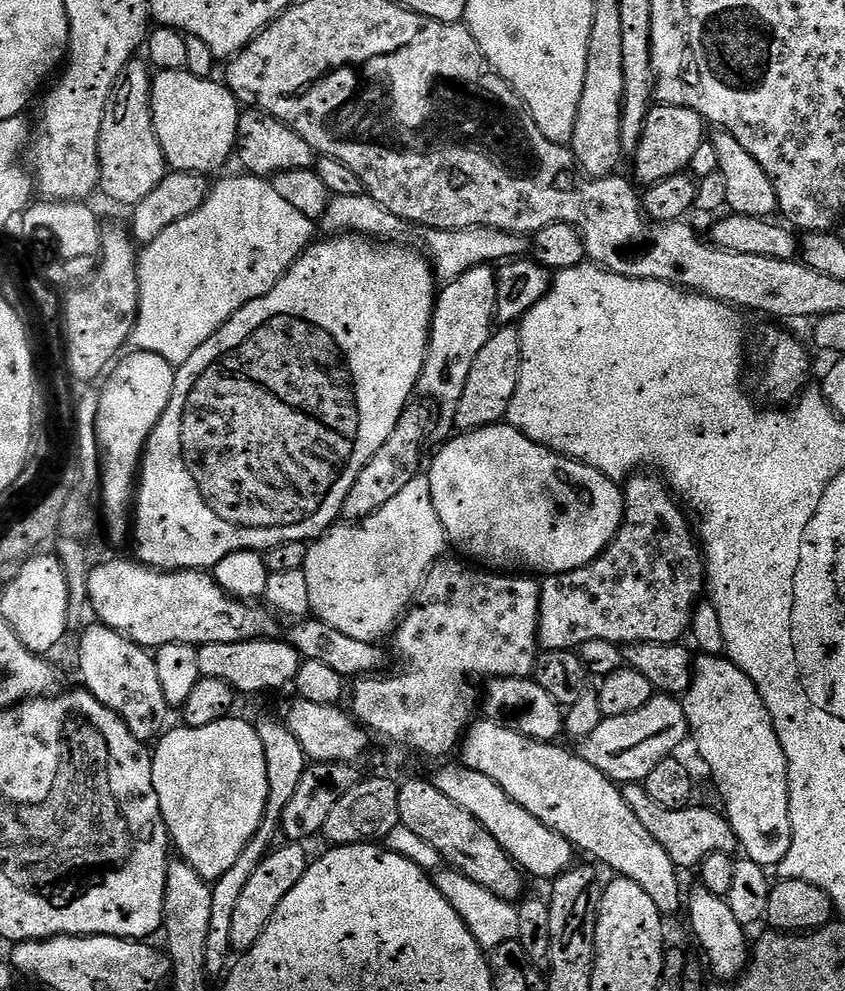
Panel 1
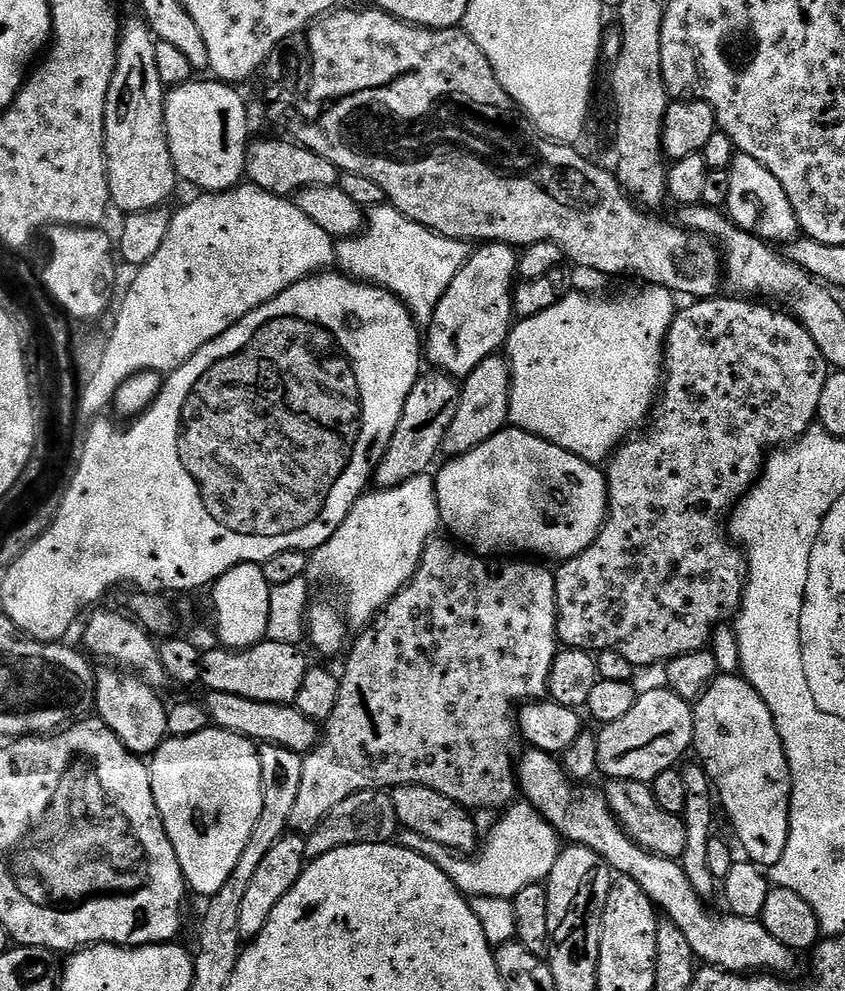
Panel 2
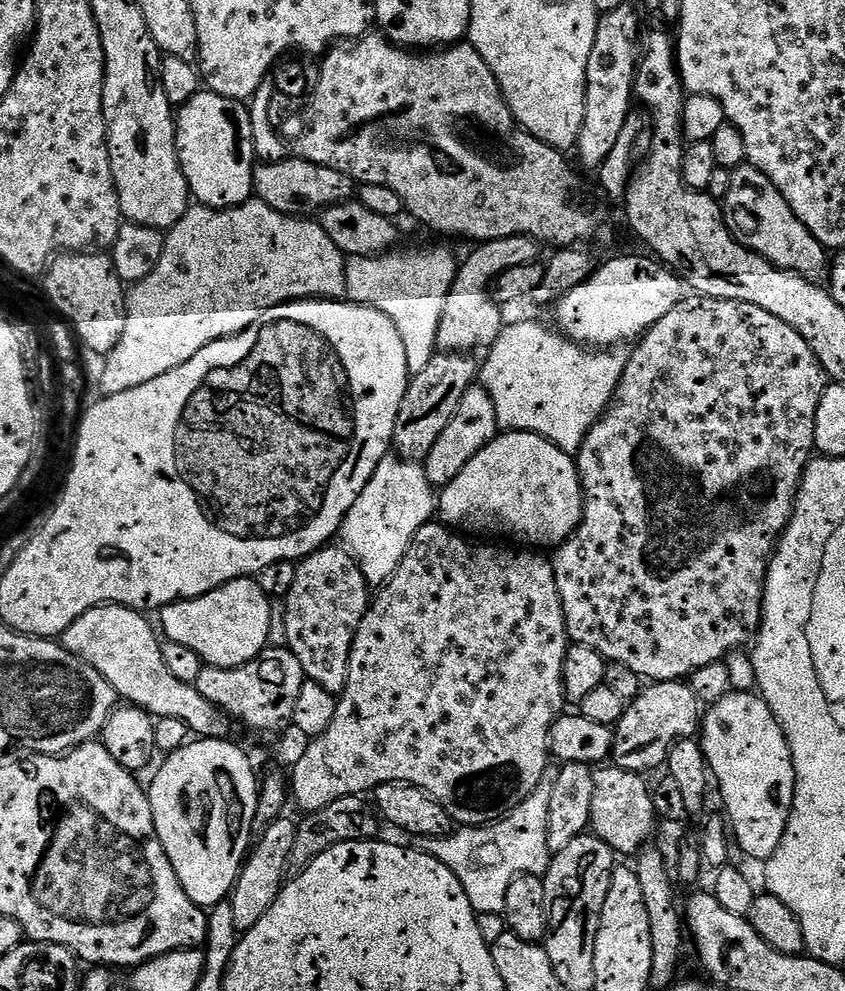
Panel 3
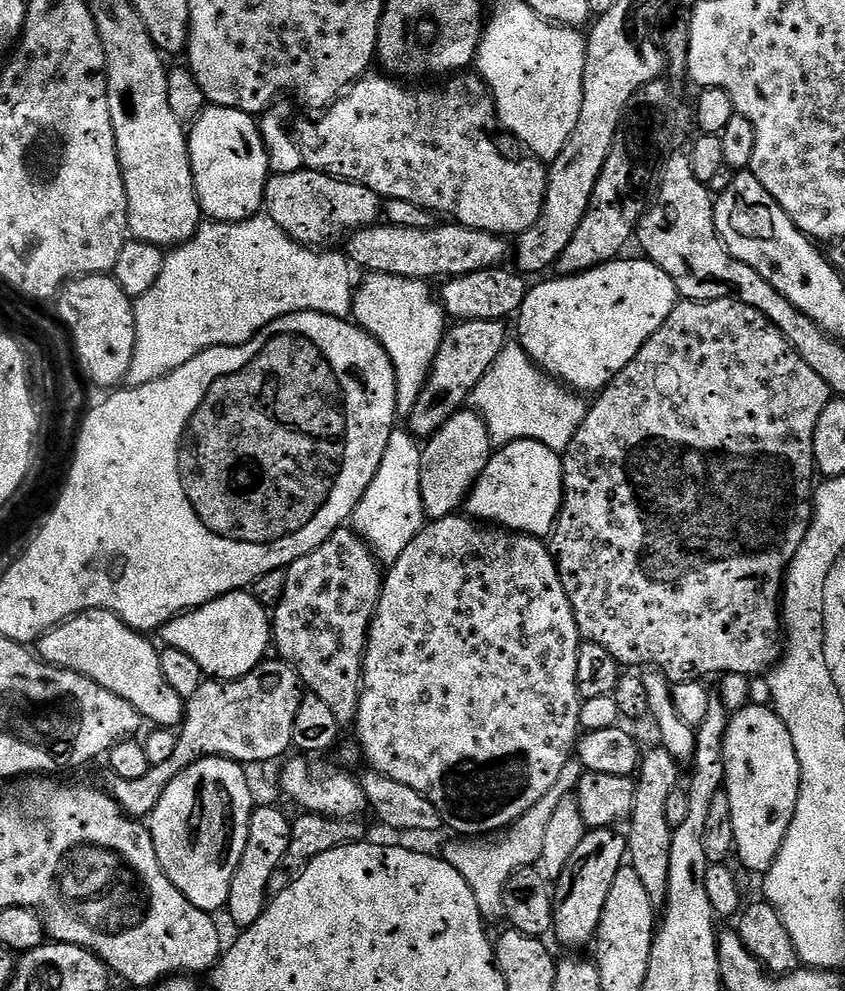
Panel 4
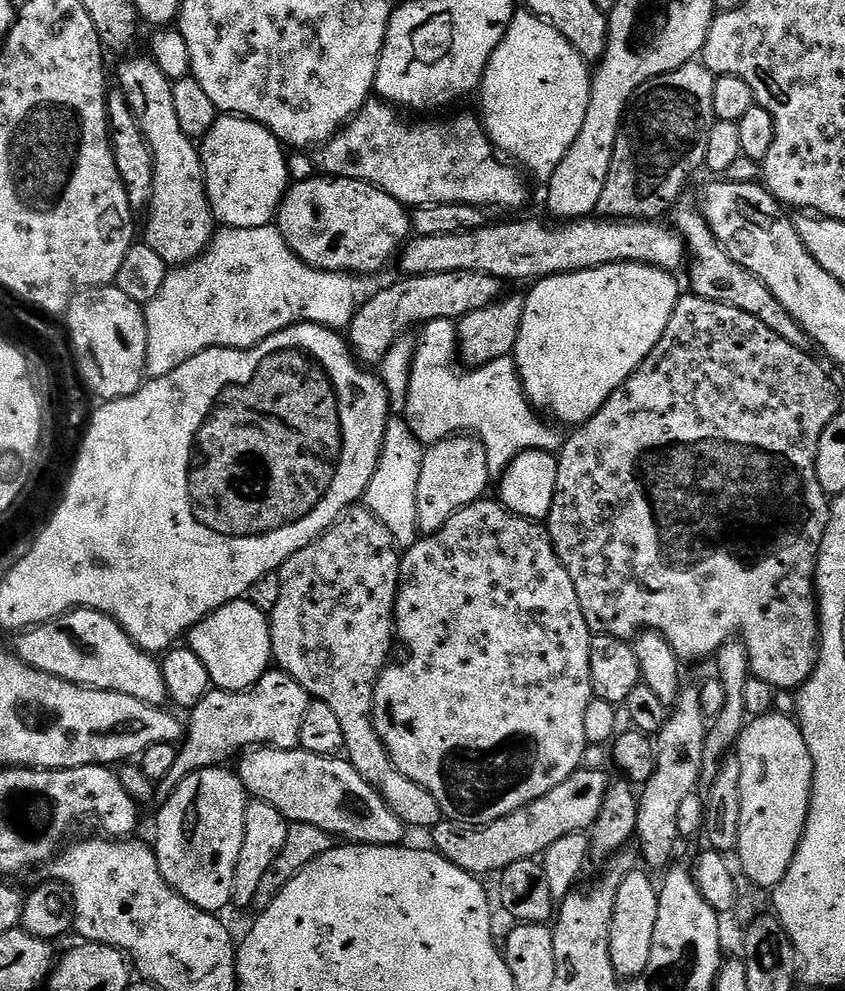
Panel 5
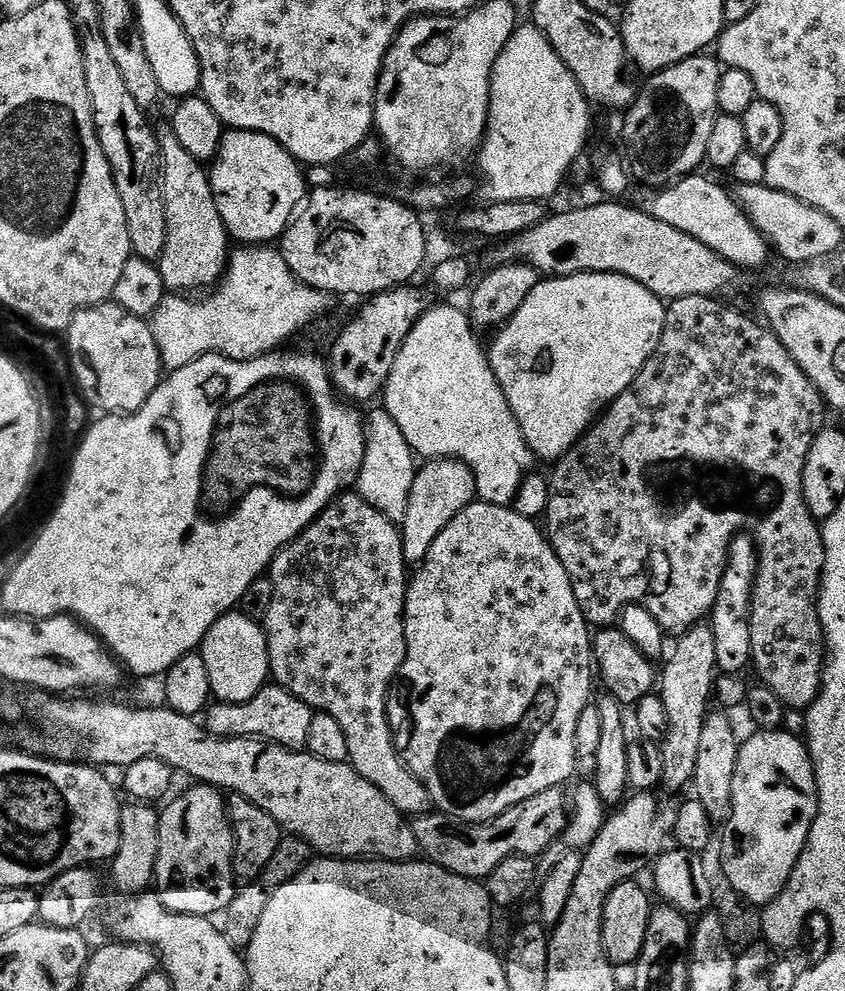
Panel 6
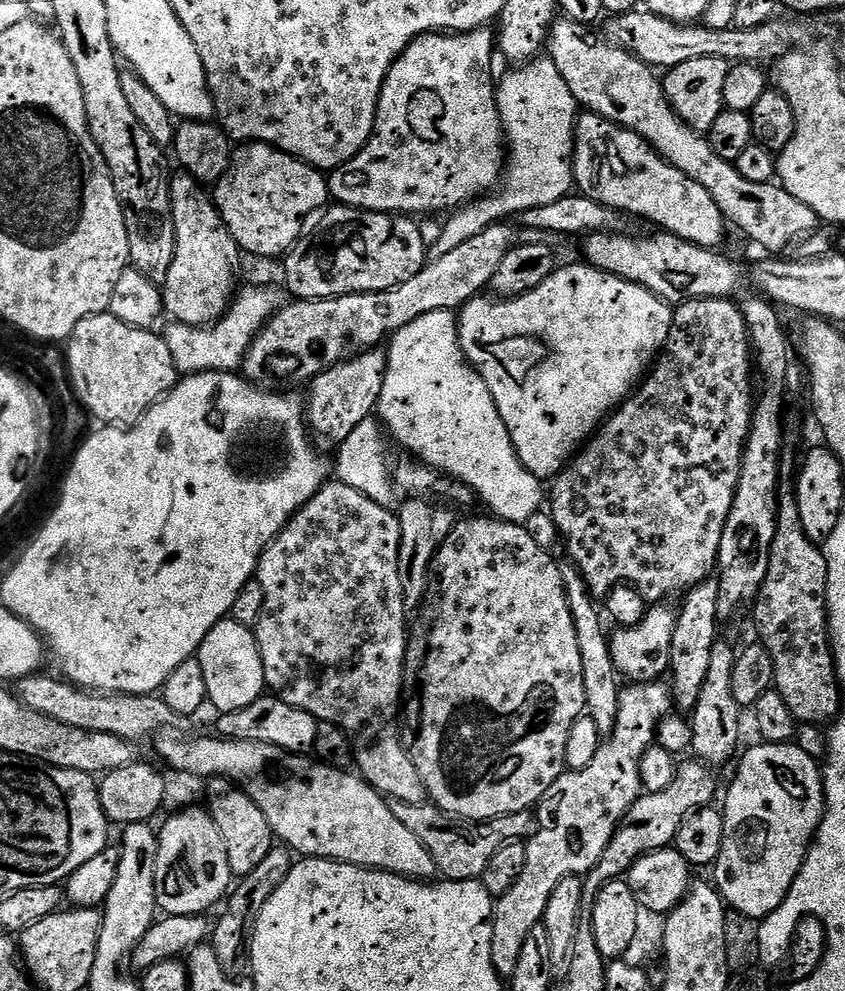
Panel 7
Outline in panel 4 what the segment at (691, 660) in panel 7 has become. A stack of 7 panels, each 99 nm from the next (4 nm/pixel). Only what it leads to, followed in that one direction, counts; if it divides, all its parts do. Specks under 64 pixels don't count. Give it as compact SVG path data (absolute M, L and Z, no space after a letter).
M653 747L653 752L643 753L636 781L636 798L634 810L626 824L628 837L627 859L630 866L642 878L642 886L646 886L646 894L650 894L653 908L663 909L668 897L668 879L670 878L670 842L672 841L672 826L666 820L666 802L672 791L681 783L680 761L670 756L665 748Z

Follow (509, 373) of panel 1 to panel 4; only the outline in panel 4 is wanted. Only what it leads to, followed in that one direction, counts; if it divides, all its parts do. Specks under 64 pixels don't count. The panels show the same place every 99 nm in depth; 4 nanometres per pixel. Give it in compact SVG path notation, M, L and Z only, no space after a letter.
M475 410L456 412L433 436L427 437L420 454L420 489L424 515L429 521L441 520L461 511L472 485L480 476L493 451L492 435L489 434L486 422L480 417L480 413Z

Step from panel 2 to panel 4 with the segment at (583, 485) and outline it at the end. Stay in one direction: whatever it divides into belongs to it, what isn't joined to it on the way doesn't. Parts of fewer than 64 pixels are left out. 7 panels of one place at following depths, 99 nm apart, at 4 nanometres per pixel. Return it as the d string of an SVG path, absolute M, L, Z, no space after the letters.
M515 440L497 447L486 466L472 485L466 499L466 512L477 522L487 522L509 532L523 532L525 536L548 538L556 526L556 519L564 501L564 461L561 453L547 448L542 442Z

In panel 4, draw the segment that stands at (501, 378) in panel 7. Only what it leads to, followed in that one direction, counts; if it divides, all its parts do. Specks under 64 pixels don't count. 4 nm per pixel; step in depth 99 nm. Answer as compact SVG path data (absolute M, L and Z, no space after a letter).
M617 258L610 260L606 264L600 264L596 268L591 268L588 272L581 272L578 276L551 278L552 280L538 285L537 288L536 285L529 287L526 298L522 302L518 313L518 321L520 320L520 337L518 337L518 343L520 347L526 350L526 354L533 360L533 363L537 367L544 369L550 376L582 394L589 394L588 392L596 394L603 390L634 359L638 354L638 350L642 350L642 346L646 341L660 329L662 322L666 322L666 318L670 318L670 314L678 303L678 293L674 282L670 278L670 274L663 272L658 265L652 263L647 258L639 258L640 260L624 259Z

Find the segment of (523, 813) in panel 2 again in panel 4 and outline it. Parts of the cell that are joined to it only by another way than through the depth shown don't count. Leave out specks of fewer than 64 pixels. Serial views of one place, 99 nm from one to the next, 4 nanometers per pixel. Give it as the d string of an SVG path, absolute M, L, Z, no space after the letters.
M579 759L568 760L566 766L562 766L562 774L558 774L558 782L554 782L554 786L550 786L550 790L546 794L542 794L538 803L526 814L522 814L522 818L515 820L507 830L501 831L491 838L452 838L456 840L450 841L445 846L444 852L442 851L442 859L450 866L454 866L454 870L458 870L458 874L462 874L466 886L470 886L470 890L474 894L474 902L478 902L480 916L485 922L504 920L506 882L518 870L533 867L539 861L542 854L542 841L546 834L546 822L550 822L550 817L554 815L558 802L562 802L564 796L573 795L574 789L583 778L585 771L586 769Z

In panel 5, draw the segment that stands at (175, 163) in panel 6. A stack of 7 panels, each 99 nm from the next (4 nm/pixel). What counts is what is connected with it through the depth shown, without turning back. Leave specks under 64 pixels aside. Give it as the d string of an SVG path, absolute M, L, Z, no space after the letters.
M151 59L145 60L128 60L120 68L120 84L118 84L118 91L124 95L126 102L130 106L130 110L136 115L136 120L140 123L140 129L143 130L144 136L148 140L148 146L152 150L152 196L148 199L148 206L146 215L148 221L144 224L144 236L142 236L143 243L150 246L150 250L154 250L154 254L158 254L158 258L162 258L170 266L187 266L193 260L204 255L208 250L209 244L212 243L214 235L214 217L212 214L212 207L208 205L208 196L204 192L204 168L200 165L200 156L197 145L194 143L193 137L187 136L185 132L178 126L178 116L174 114L174 100L172 98L172 84L167 76L156 67Z

